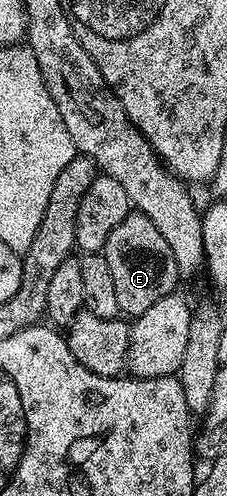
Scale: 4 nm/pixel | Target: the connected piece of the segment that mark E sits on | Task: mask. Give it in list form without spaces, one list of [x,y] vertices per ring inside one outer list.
[[[132,212],[109,232],[109,240],[105,240],[102,251],[105,264],[109,264],[109,272],[113,275],[113,289],[117,295],[117,304],[124,315],[138,316],[149,312],[157,300],[172,293],[181,280],[181,273],[174,262],[173,252],[169,244],[165,244],[165,236],[143,214]]]

